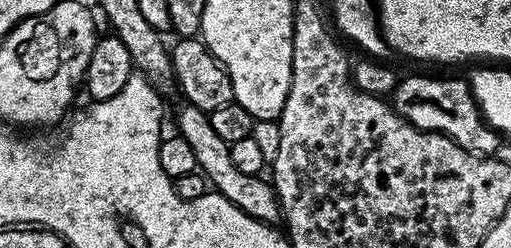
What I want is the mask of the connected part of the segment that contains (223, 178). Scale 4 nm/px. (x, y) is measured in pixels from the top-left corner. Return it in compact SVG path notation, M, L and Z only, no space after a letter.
M188 102L182 103L182 105L177 112L176 131L183 138L187 138L191 150L195 150L195 158L201 175L216 191L226 196L235 206L239 206L239 210L243 210L259 222L270 226L276 225L282 219L281 203L272 183L261 176L239 174L239 170L235 170L235 162L231 162L230 144L223 142L223 138L219 138L219 134L215 134L215 129L211 127L209 121L209 113L199 110L194 104Z

